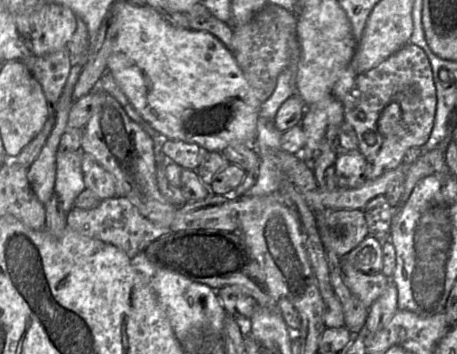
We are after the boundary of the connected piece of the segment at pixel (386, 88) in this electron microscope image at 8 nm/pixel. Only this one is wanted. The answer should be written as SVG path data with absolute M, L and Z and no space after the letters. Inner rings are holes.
M408 43L378 66L357 75L343 105L344 122L355 130L358 150L366 161L365 180L376 179L396 169L409 149L424 147L434 126L437 93L425 51ZM392 103L399 105L400 119L393 134L383 138L378 132L378 120L383 110Z

